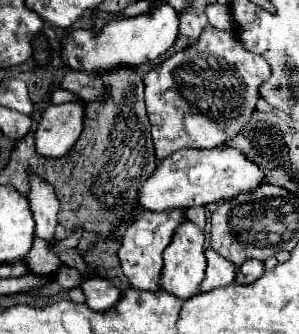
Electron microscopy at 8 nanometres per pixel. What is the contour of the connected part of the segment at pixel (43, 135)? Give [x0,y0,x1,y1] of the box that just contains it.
[35,101,85,157]

